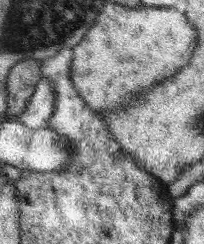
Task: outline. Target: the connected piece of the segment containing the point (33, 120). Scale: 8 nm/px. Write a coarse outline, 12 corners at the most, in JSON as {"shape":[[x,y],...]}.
{"shape":[[40,78],[18,120],[30,129],[48,128],[55,95]]}

